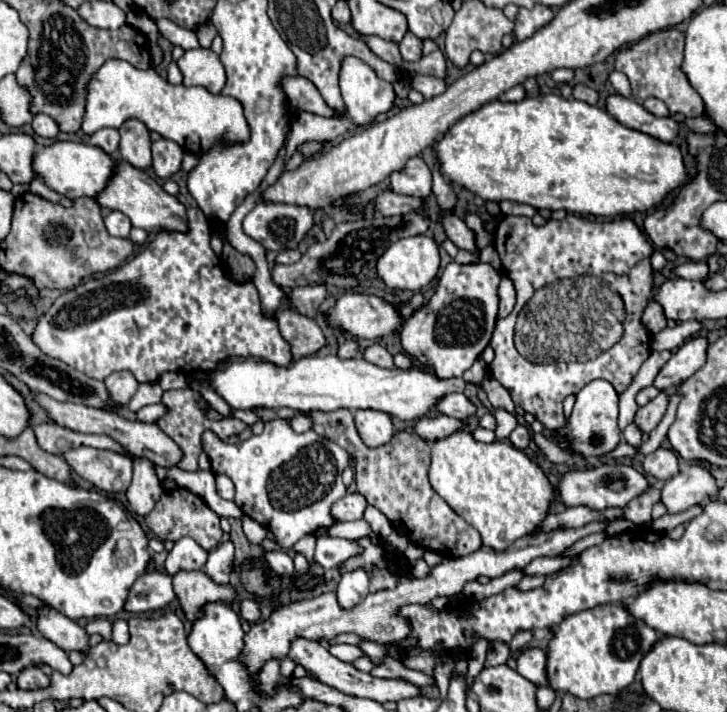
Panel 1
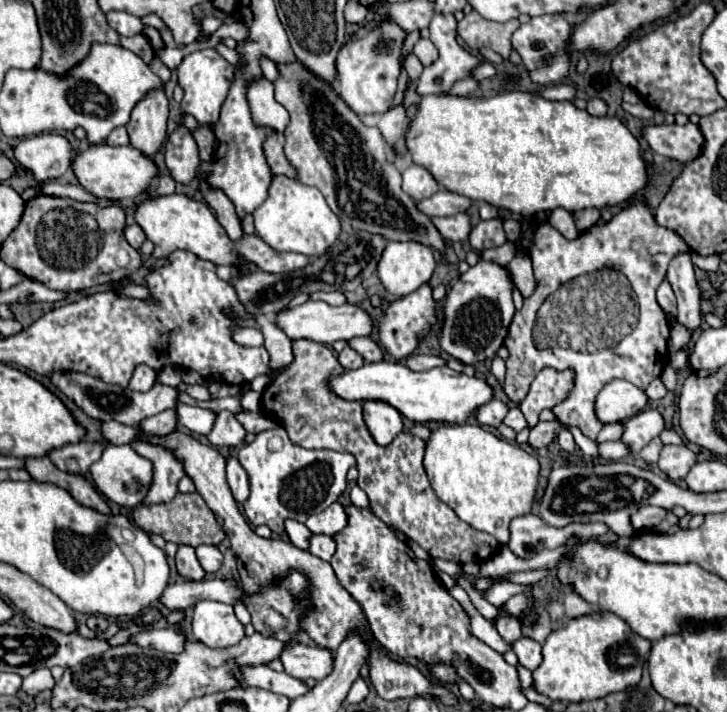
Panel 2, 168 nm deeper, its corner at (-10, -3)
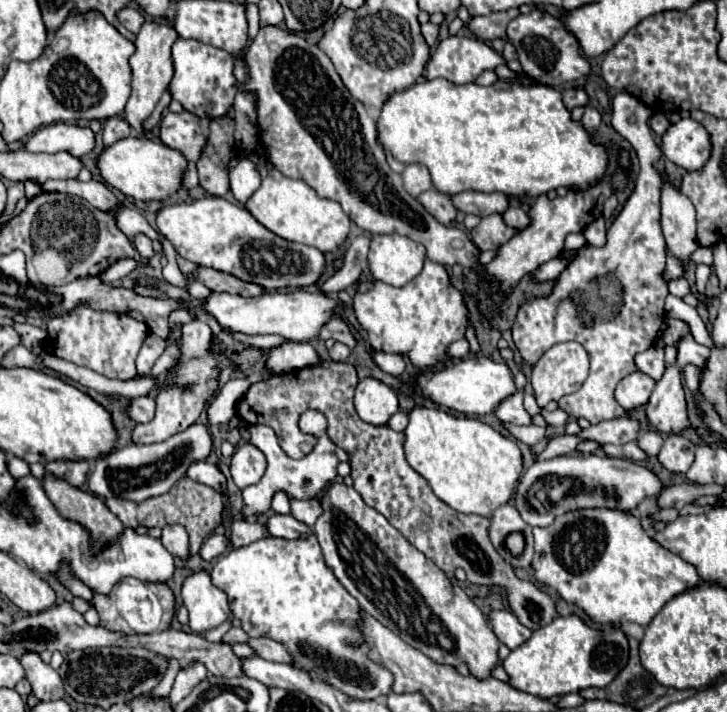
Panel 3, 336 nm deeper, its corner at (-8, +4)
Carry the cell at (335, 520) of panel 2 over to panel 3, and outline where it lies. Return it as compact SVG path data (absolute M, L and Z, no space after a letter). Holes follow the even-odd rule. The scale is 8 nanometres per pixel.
M290 500L290 506L292 506L292 516L300 522L306 522L308 526L312 526L322 514L322 504L318 500L310 500L310 502Z

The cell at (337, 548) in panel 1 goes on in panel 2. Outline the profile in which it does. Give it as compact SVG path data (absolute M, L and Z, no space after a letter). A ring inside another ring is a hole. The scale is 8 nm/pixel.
M310 535L310 545L308 545L308 551L316 557L320 557L322 561L330 561L332 555L334 555L334 549L336 549L336 543L332 537L324 537L324 535Z

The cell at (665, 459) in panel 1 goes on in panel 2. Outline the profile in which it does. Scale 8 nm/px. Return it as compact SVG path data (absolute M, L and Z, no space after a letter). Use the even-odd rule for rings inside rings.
M664 445L658 459L660 471L666 473L672 481L682 481L694 463L696 453L690 451L686 445Z

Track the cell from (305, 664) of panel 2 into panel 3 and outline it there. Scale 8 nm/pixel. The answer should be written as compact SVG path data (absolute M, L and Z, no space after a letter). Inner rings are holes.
M252 638L250 642L248 642L254 650L256 650L256 654L260 656L260 658L264 658L264 660L270 660L270 662L282 662L282 664L294 664L294 656L288 652L288 648L286 648L286 644L282 644L282 642L276 642L276 640L272 640L272 638Z

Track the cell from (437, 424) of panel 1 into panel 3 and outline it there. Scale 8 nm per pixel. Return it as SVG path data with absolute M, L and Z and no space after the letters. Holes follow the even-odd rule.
M396 412L396 414L394 414L392 418L390 418L388 426L390 426L392 430L396 430L396 432L404 432L404 430L406 430L406 426L408 426L408 422L410 422L408 414L402 414L402 412Z

